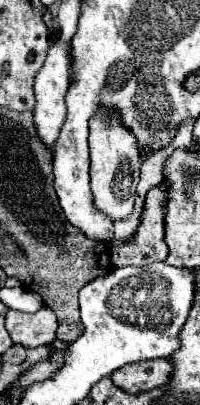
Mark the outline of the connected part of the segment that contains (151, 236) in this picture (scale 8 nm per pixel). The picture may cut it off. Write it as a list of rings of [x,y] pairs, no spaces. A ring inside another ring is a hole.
[[[158,185],[148,191],[142,213],[142,223],[130,243],[112,243],[112,265],[150,265],[164,261],[168,245],[164,243],[164,203],[168,199],[168,185]]]

